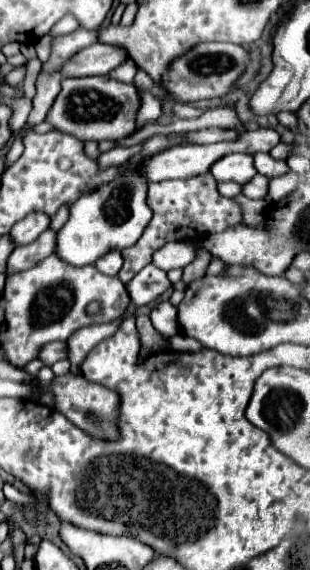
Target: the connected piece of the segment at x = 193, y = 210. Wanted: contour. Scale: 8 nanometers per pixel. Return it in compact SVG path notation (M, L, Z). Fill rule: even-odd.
M206 173L190 179L172 179L148 185L148 201L152 208L153 216L142 233L142 239L134 247L122 251L124 265L118 273L122 283L128 283L142 267L152 261L152 253L162 245L173 241L194 241L206 233L220 233L228 227L242 225L242 209L236 199L226 199L218 193L216 179ZM182 203L184 204L182 207Z

